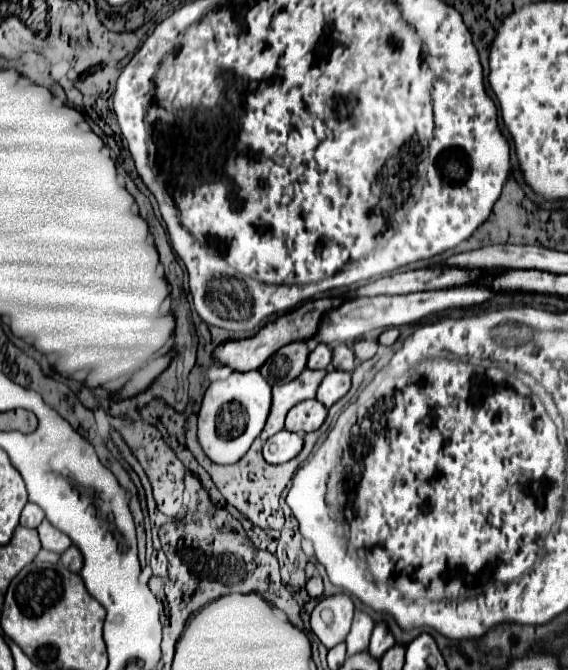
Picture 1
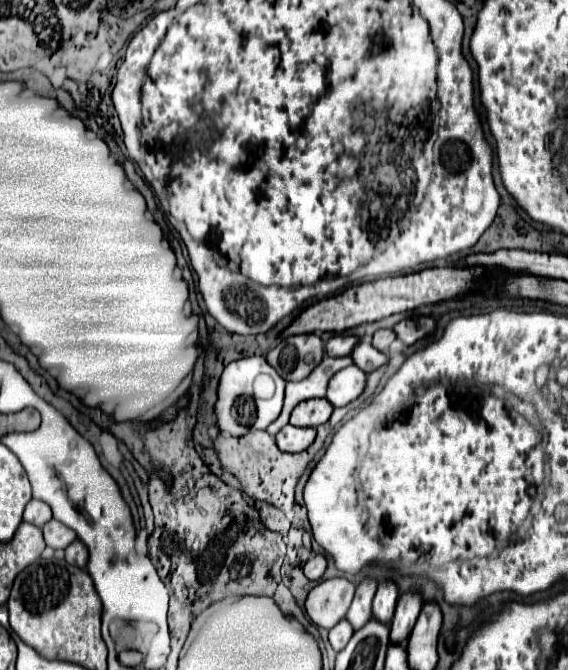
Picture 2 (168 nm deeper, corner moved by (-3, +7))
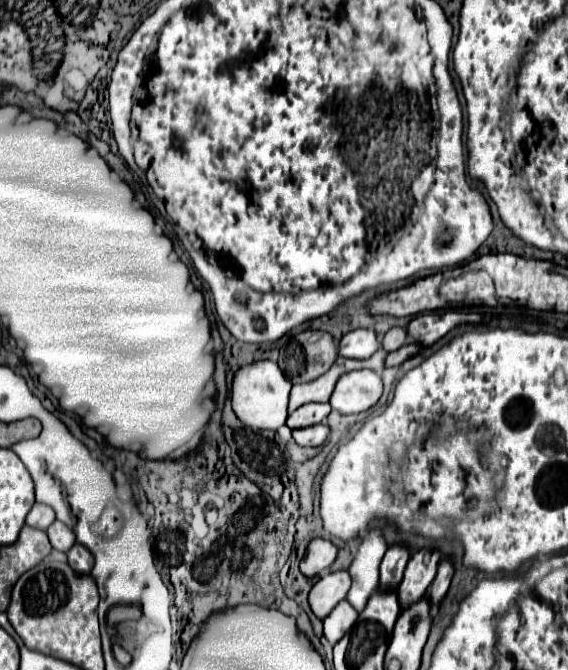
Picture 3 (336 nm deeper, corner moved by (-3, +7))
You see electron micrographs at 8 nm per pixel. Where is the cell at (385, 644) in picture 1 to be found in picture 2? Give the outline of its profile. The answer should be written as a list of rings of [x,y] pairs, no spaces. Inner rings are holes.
[[[380,583],[376,597],[374,597],[374,619],[380,623],[390,623],[396,611],[398,601],[398,589],[394,583]]]

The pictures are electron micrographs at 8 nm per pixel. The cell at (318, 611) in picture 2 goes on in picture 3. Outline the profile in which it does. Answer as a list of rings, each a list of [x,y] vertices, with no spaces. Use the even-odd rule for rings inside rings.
[[[348,571],[324,573],[310,591],[310,607],[318,619],[324,619],[348,593],[350,575]]]

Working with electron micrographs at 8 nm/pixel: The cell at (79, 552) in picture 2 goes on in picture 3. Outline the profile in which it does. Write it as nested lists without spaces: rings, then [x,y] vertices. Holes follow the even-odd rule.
[[[74,543],[74,547],[68,551],[68,563],[70,567],[74,567],[74,571],[84,575],[84,573],[90,573],[90,569],[94,567],[94,557],[86,547],[82,547],[80,543]]]

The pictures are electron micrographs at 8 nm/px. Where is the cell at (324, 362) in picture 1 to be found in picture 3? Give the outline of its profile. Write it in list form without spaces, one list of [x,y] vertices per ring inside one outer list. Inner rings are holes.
[[[354,329],[340,341],[340,355],[348,359],[368,359],[380,347],[380,339],[374,329]]]

